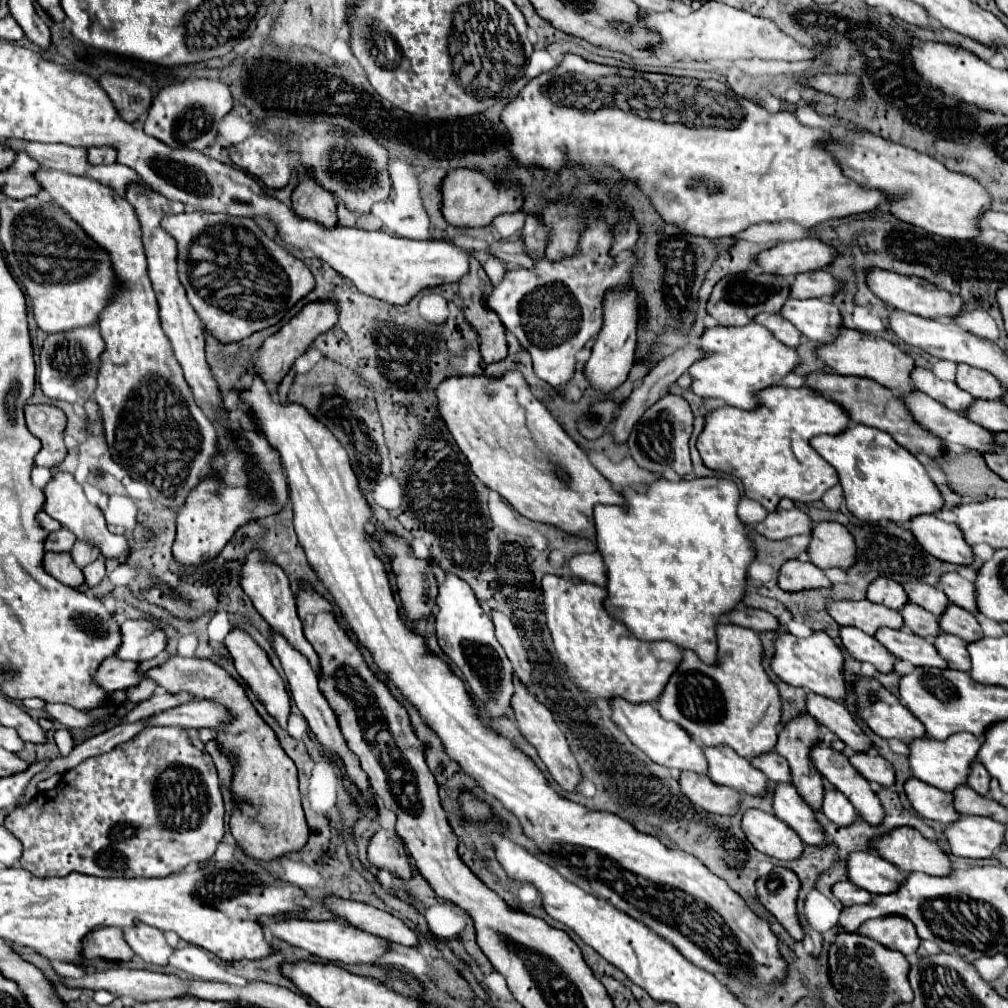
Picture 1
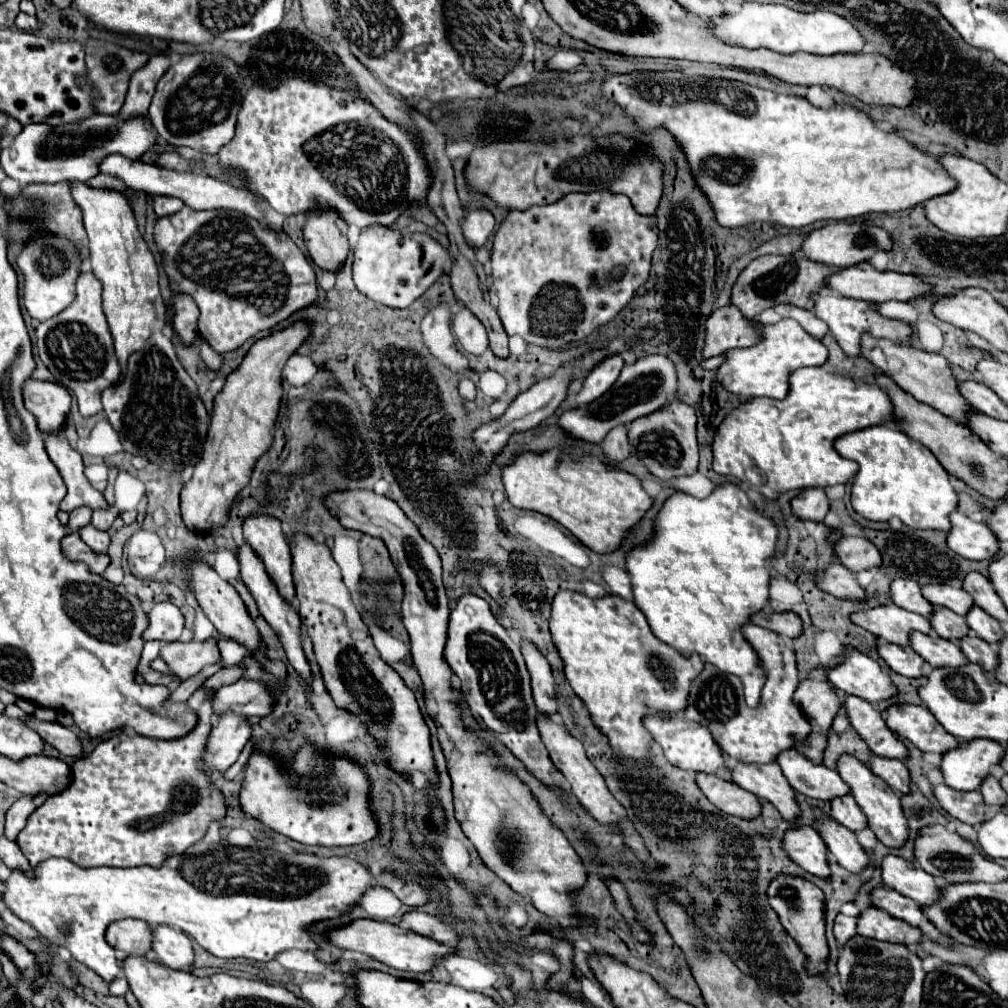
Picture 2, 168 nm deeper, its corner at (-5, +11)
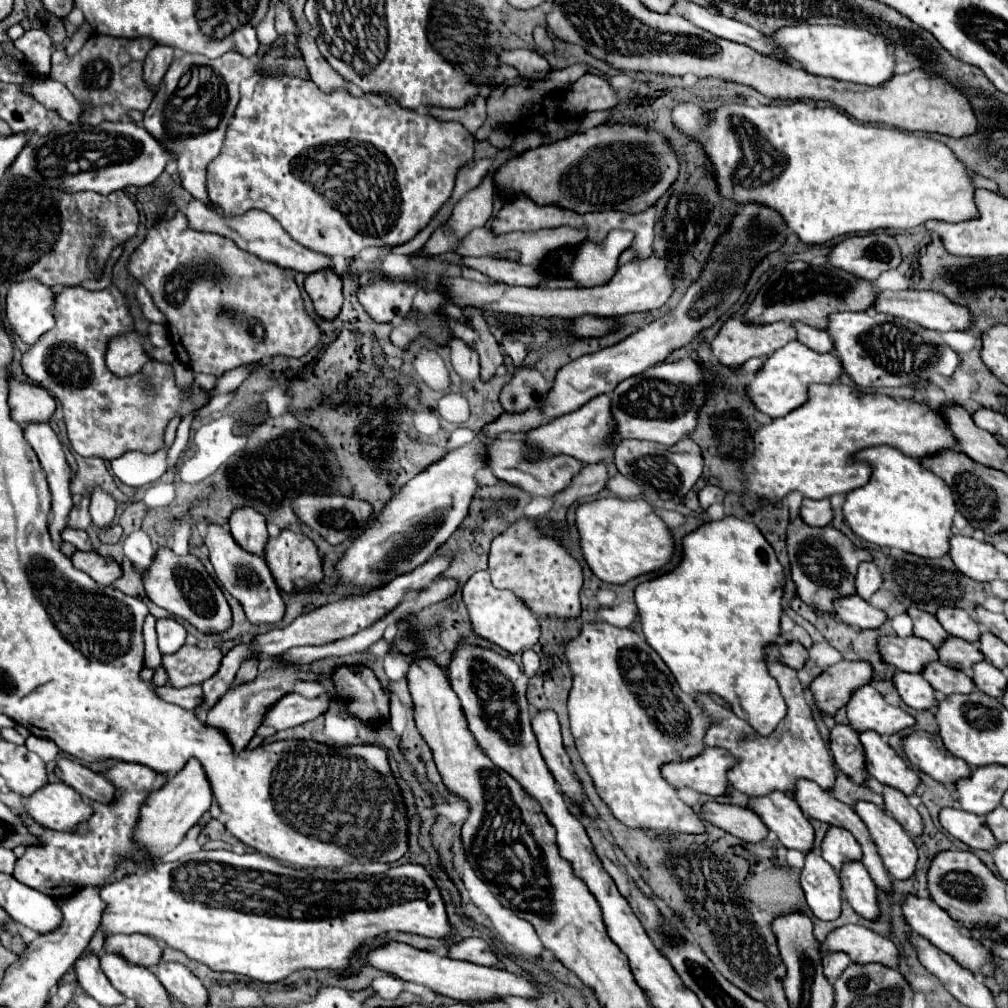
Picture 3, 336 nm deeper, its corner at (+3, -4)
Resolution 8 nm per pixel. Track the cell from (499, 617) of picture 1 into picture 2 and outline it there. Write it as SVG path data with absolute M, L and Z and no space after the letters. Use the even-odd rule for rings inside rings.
M521 639L521 651L527 663L527 671L531 675L531 689L537 709L541 713L555 713L557 711L555 691L553 691L555 683L547 659L539 653L535 643L531 643L529 639Z

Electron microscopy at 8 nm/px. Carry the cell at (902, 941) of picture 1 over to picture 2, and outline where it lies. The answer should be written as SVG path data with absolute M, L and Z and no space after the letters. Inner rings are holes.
M867 907L859 915L857 933L863 937L891 941L891 943L905 943L905 945L913 945L921 941L919 927L913 927L907 921L895 919L877 907Z

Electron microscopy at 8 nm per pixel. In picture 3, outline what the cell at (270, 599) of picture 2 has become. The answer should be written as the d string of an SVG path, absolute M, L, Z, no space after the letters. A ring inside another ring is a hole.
M207 524L205 534L203 534L203 542L209 550L209 560L215 568L219 582L227 588L227 592L231 596L235 596L243 604L247 618L253 624L277 624L277 622L281 622L281 618L285 614L285 602L279 594L279 586L273 580L265 560L261 556L245 552L235 542L231 532L225 526L219 526L219 524Z

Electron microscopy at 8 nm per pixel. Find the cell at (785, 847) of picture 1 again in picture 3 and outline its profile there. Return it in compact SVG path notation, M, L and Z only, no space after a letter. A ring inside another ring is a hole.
M809 852L805 868L801 872L801 886L807 896L807 904L819 920L835 920L841 914L843 888L837 872L819 852Z

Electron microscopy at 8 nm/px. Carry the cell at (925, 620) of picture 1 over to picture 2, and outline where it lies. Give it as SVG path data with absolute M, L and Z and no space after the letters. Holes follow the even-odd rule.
M933 607L929 623L939 637L945 637L951 641L957 641L961 635L969 635L965 617L953 613L951 609L945 609L945 607Z

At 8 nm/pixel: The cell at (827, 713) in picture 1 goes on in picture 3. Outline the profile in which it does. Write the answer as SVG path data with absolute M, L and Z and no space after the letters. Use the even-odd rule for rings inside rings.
M863 732L859 736L867 756L867 772L883 786L891 786L905 796L913 796L921 784L917 772L913 772L881 736L875 736L875 732Z

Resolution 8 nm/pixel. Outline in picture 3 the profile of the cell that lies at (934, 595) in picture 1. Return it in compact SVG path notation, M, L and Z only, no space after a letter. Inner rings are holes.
M941 608L937 612L937 620L951 636L963 638L973 644L979 642L979 638L981 638L979 624L971 618L969 612L961 610L961 608Z

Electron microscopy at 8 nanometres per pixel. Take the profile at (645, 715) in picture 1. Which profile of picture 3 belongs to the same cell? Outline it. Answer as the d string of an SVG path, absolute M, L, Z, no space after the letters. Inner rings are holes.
M705 748L703 756L689 762L663 766L663 778L675 788L691 788L711 798L727 792L727 772L737 764L737 758L723 748Z

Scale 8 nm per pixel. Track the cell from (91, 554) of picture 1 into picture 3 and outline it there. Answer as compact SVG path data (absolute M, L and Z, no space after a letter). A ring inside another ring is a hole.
M95 488L93 494L91 494L91 506L89 506L89 512L91 512L91 518L93 518L93 524L99 526L99 528L105 528L111 524L111 520L115 518L115 510L117 510L117 502L111 494L107 494L103 488Z

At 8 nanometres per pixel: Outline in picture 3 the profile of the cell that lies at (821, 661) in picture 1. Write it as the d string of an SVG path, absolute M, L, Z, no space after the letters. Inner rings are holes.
M863 686L853 692L851 700L847 702L847 716L857 732L873 730L881 736L891 736L915 726L915 718L911 714L899 706L887 704L873 686Z

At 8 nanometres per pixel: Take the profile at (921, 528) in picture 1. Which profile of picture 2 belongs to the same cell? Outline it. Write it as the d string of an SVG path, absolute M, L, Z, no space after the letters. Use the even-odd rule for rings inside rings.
M957 511L949 515L949 521L951 531L947 533L947 547L951 551L973 561L991 559L999 551L997 539L985 523L977 523Z

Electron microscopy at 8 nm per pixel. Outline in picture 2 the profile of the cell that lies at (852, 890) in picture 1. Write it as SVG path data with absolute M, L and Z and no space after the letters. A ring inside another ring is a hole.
M875 887L875 889L871 891L871 901L873 901L875 907L887 911L889 915L899 917L899 919L909 921L911 925L919 927L919 929L921 929L923 933L927 933L931 939L935 939L935 941L939 941L939 943L943 943L943 945L949 945L949 943L951 943L943 933L939 933L939 931L923 917L923 913L921 913L921 909L919 909L919 903L915 903L913 899L903 897L901 893L897 893L897 891L889 889L889 887Z

